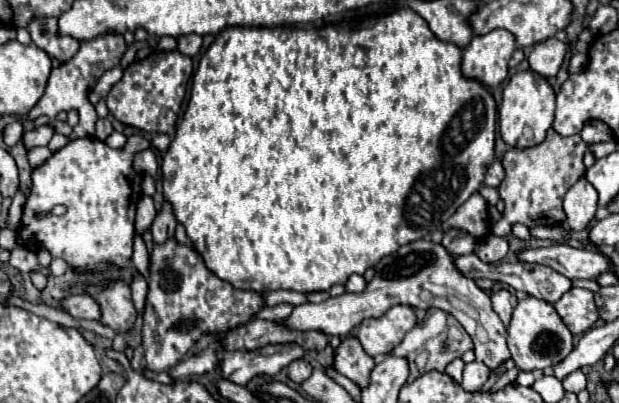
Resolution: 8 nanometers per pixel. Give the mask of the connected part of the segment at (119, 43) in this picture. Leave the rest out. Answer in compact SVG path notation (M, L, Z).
M107 31L91 41L81 41L77 55L73 55L73 59L65 61L59 65L59 69L53 69L49 79L47 79L47 87L43 97L39 99L39 103L25 115L25 119L35 121L41 115L47 115L49 119L55 119L59 111L77 111L79 115L79 139L81 137L93 137L95 133L95 121L97 121L97 113L95 107L89 103L89 91L95 87L97 79L119 65L123 53L125 53L125 39L121 33L113 33Z

